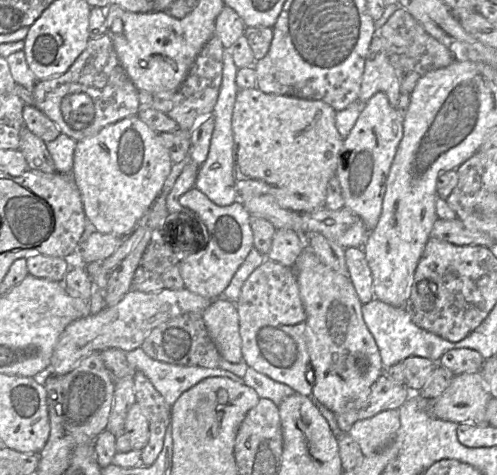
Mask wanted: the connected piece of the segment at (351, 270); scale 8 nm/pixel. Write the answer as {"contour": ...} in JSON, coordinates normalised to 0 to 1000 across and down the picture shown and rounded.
{"contour":[[[724,520],[694,522],[694,549],[702,585],[728,640],[753,629],[748,579],[734,535]]]}

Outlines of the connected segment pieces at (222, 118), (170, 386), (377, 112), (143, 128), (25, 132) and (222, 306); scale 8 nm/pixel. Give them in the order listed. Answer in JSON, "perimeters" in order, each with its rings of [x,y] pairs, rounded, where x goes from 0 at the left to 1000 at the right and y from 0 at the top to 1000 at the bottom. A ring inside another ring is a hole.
{"perimeters":[[[[463,105],[451,107],[447,173],[437,215],[431,223],[431,272],[423,299],[421,320],[412,341],[400,352],[390,394],[412,408],[439,434],[461,434],[481,419],[473,387],[471,337],[469,337],[469,276],[467,244],[471,219],[481,192],[475,177],[475,141]]],[[[282,731],[252,747],[264,779],[286,783],[342,855],[368,825],[421,794],[455,794],[491,808],[489,796],[443,775],[360,771],[310,758]]],[[[771,194],[755,196],[726,225],[704,280],[690,295],[682,322],[676,371],[682,379],[694,436],[716,448],[746,486],[763,465],[777,377],[803,299],[811,286],[811,248],[783,217]]],[[[278,242],[239,253],[157,297],[143,371],[185,482],[235,499],[260,491],[324,406],[348,345],[320,282]]],[[[52,265],[40,267],[38,274],[38,314],[52,335],[56,356],[95,366],[111,364],[109,341],[93,301],[66,282]]],[[[451,625],[437,627],[410,653],[406,667],[447,756],[463,764],[485,762],[487,718],[473,636]]]]}

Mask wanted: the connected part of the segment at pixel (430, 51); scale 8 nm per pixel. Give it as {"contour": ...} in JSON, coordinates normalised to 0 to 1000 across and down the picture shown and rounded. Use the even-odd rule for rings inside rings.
{"contour":[[[801,15],[785,34],[761,65],[761,76],[771,86],[781,124],[803,166],[805,200],[825,200],[841,168],[859,152],[893,143],[915,126],[909,112],[863,74],[811,15]]]}

